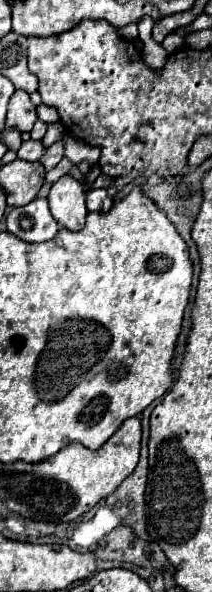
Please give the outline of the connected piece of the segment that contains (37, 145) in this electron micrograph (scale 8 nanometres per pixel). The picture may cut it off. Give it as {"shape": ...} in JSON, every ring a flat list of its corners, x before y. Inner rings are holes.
{"shape":[[29,140,29,142,23,142,23,146,21,146,21,150,17,152,17,156,19,156,19,158,23,158,23,160,37,162,37,160,43,156,43,152,45,152,45,148,43,148,43,144,41,144,41,142]]}

